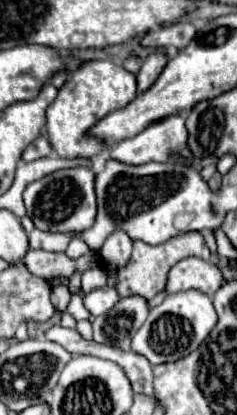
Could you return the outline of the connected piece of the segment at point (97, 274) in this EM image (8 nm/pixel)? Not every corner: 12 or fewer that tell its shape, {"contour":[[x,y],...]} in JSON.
{"contour":[[92,268],[82,274],[82,292],[106,286],[106,272]]}

